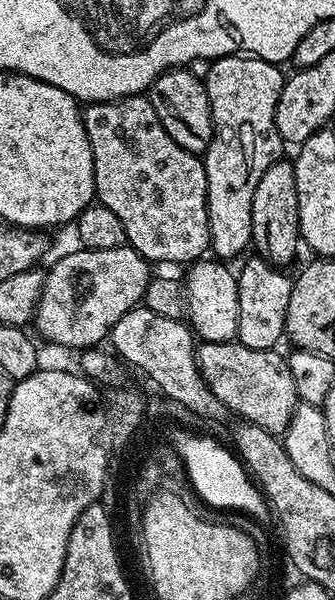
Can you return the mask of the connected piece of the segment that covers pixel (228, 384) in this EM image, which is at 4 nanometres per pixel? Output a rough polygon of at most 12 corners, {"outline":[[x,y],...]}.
{"outline":[[204,341],[195,358],[234,416],[276,435],[300,399],[284,354]]}

